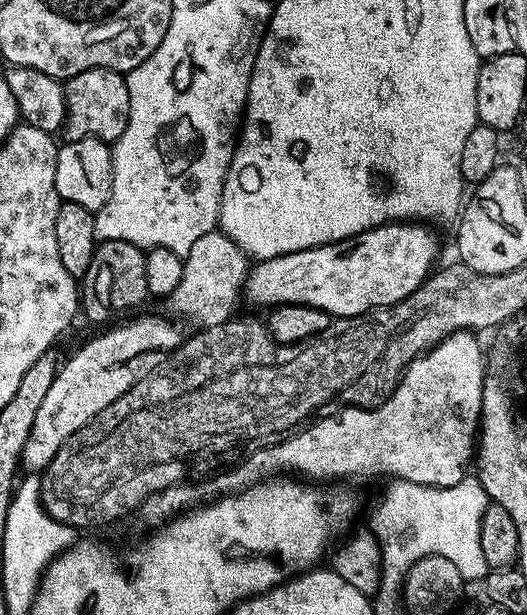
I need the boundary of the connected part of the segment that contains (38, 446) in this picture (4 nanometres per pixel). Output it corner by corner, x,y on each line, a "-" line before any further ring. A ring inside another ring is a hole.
140,316
137,318
137,320
130,321
129,324
117,323
115,326
112,326
117,326
117,328
109,327
107,330
104,330
109,330
109,332
104,332
101,334
101,336
96,336
93,338
93,340
86,341
85,344
82,345
81,348
78,349
77,352
65,362
65,364
63,361
63,363
59,365
56,377
54,378
54,383
52,383
50,386
50,390
47,392
46,398
42,398
42,406
40,409
38,409
38,414
34,417
34,424
30,426
30,436
26,438
26,446
22,446
20,467
25,473
43,473
44,469
47,468
48,463
50,463
54,458
54,454
58,454
60,447
65,444
72,435
74,435
78,430
82,430
82,426
89,424
98,414
102,414
102,410
106,410
106,406
110,406
110,402
114,402
118,398
122,398
122,394
126,394
126,390
130,390
130,386
134,386
138,381
141,380
141,378
143,378
143,376
153,372
153,370
155,370
155,368
163,362
165,356
169,356
170,353
176,351
176,349
180,347
182,343
182,335
180,336
179,326
181,327
181,325
179,323
173,322
171,319
168,320
163,320
163,318
160,316

